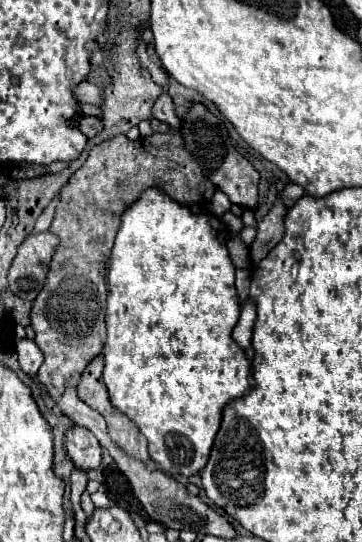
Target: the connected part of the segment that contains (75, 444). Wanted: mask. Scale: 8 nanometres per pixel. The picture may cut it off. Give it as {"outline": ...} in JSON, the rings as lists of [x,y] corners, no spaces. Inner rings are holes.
{"outline":[[[81,426],[69,428],[65,436],[65,448],[71,462],[81,470],[98,468],[102,464],[103,452],[109,454],[109,450],[101,446],[99,438],[95,438],[93,434],[89,434],[89,430]]]}

